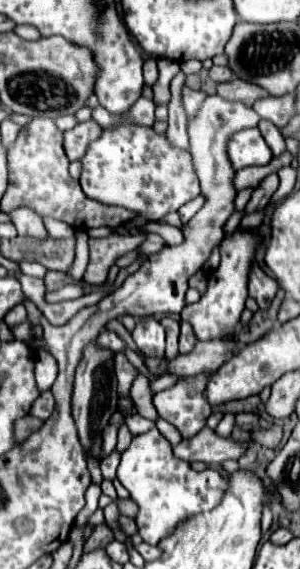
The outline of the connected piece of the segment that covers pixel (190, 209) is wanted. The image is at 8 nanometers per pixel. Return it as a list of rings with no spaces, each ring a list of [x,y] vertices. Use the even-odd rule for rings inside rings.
[[[199,194],[197,198],[193,198],[191,202],[187,202],[187,204],[179,210],[181,222],[183,222],[183,224],[187,224],[187,222],[189,222],[189,220],[191,220],[199,210],[201,210],[201,206],[203,206],[203,204],[205,204],[205,196],[201,196],[201,194]]]

